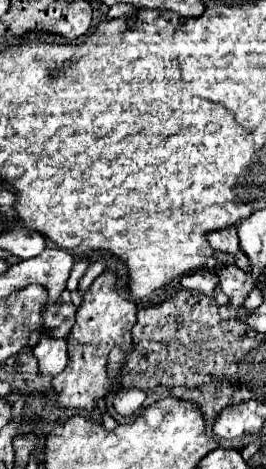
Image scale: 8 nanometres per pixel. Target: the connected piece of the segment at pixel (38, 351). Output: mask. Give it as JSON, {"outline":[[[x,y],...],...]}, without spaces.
{"outline":[[[44,336],[34,346],[34,356],[38,360],[42,374],[60,374],[68,364],[68,338]]]}

